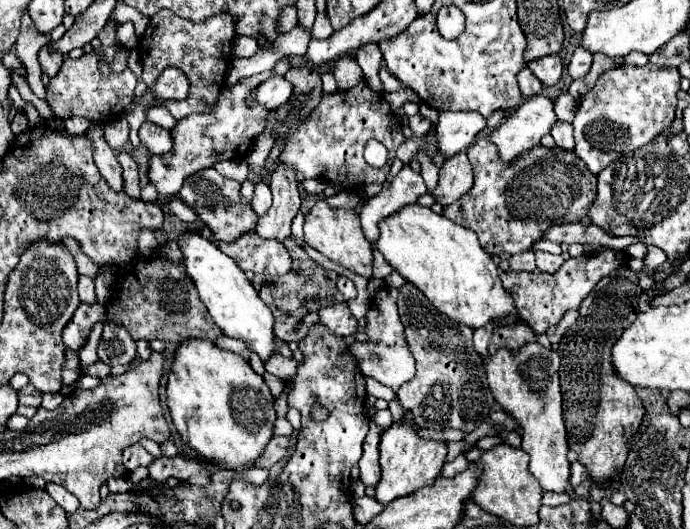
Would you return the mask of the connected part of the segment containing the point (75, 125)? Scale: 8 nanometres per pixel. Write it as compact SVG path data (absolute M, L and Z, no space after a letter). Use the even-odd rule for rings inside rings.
M72 116L65 120L65 127L72 135L84 134L90 127L91 122L79 116Z

